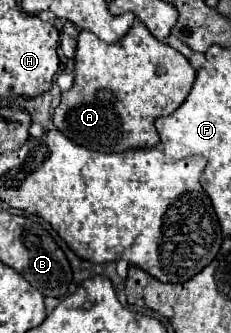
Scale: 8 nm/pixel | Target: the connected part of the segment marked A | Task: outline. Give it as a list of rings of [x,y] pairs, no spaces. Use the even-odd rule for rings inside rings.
[[[136,20],[130,32],[116,44],[106,44],[98,36],[92,36],[92,32],[80,32],[74,64],[74,84],[68,92],[62,92],[60,104],[52,114],[52,122],[72,142],[98,152],[154,148],[160,142],[154,120],[172,114],[186,100],[196,78],[196,70],[190,62],[166,42],[156,40],[140,20]]]

